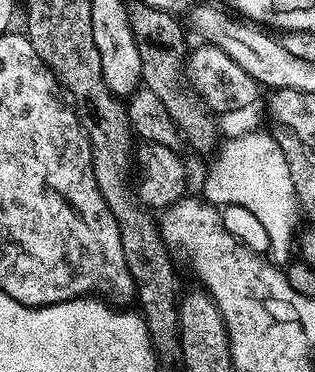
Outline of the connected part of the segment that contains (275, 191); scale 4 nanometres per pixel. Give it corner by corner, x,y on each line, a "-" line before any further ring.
268,130
244,132
241,136
230,137
222,144
211,157
212,165
209,166
208,177
204,180
203,199
217,206
237,204
238,207
245,208
260,223
261,230
268,235
268,244
272,247
271,259
277,265
287,265
290,260
288,255
291,252
293,255
294,245
298,240
296,191
290,182
290,174
262,172
268,168
285,168
286,154
282,154
282,146
278,146
278,142

